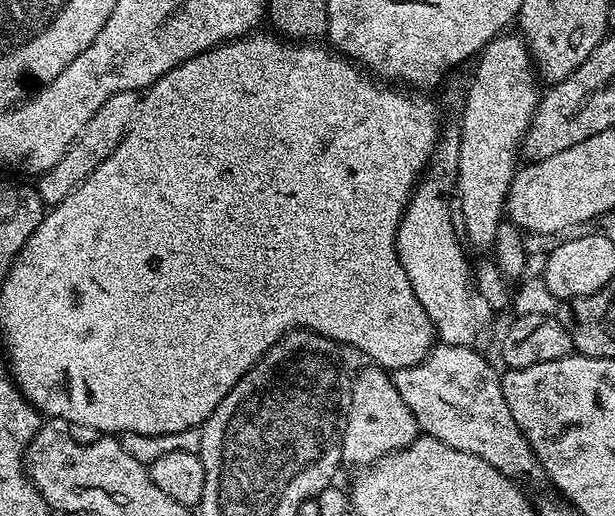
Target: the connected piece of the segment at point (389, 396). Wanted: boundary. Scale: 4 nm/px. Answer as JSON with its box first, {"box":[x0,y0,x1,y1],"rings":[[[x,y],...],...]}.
{"box":[341,367,419,467],"rings":[[[380,367],[361,369],[351,381],[351,403],[347,411],[347,423],[343,431],[341,460],[346,466],[368,467],[380,457],[412,445],[419,436],[417,420],[411,415],[411,407],[403,403],[399,391],[395,391],[393,378]]]}

